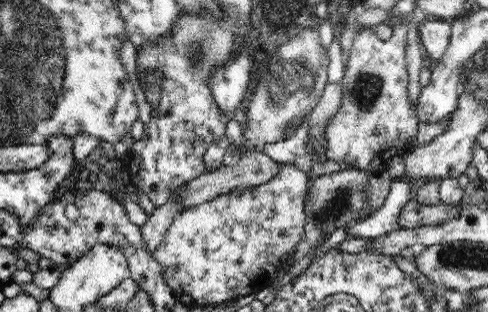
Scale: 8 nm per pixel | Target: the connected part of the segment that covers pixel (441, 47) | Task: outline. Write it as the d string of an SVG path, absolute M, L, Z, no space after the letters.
M451 19L429 20L417 27L426 63L440 61L448 50L452 31Z

